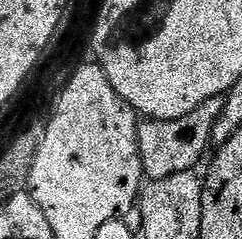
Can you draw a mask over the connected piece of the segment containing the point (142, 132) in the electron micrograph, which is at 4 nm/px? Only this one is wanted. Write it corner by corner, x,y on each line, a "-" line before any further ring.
221,97
207,99
195,111
187,111
179,119
155,121
145,119
137,126
137,142
141,156
141,171
149,181
167,179
167,175
179,175
196,170
201,160
206,160
205,152
211,149
213,128
225,106

